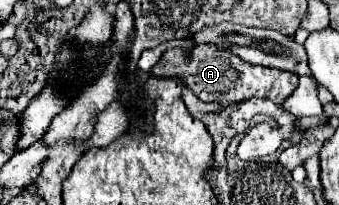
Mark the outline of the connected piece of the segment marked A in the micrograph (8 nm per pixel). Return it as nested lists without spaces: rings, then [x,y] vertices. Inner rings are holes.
[[[193,46],[193,48],[169,48],[161,60],[151,70],[155,76],[181,76],[183,82],[205,102],[219,102],[219,104],[233,104],[241,102],[245,98],[261,96],[271,98],[277,104],[283,104],[283,100],[297,88],[297,74],[289,74],[277,68],[265,68],[247,64],[241,58],[235,58],[235,54],[229,54],[229,50],[217,50],[215,46]]]

